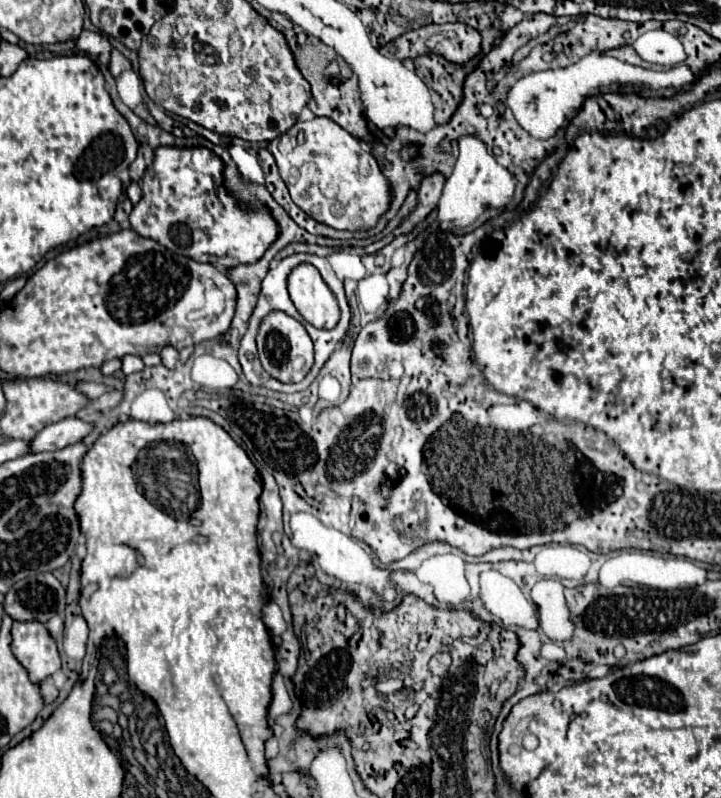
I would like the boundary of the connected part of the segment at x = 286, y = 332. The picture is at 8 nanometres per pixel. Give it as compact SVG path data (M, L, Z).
M271 311L267 317L263 317L257 333L257 349L259 349L259 359L263 363L263 369L283 381L283 383L293 383L301 381L309 369L313 367L313 341L307 335L305 327L293 319L291 315L283 311Z

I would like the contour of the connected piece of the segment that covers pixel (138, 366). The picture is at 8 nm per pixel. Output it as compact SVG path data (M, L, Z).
M125 355L121 359L121 371L125 375L131 375L131 373L137 373L137 371L143 371L143 359L139 355Z

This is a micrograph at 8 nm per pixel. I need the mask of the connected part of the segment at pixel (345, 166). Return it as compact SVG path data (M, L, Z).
M313 117L309 121L297 121L289 131L275 137L269 143L269 151L273 153L279 173L289 189L291 199L315 221L325 223L335 229L349 229L349 231L361 231L371 229L377 219L387 211L391 195L389 195L389 183L379 171L379 165L375 157L361 147L361 141L349 135L345 129L341 129L335 121L327 117Z

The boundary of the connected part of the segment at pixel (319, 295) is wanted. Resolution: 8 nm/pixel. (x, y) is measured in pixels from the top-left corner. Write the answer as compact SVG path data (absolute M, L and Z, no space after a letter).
M301 263L289 273L289 295L305 321L317 329L333 329L339 321L339 305L321 273L311 263Z

